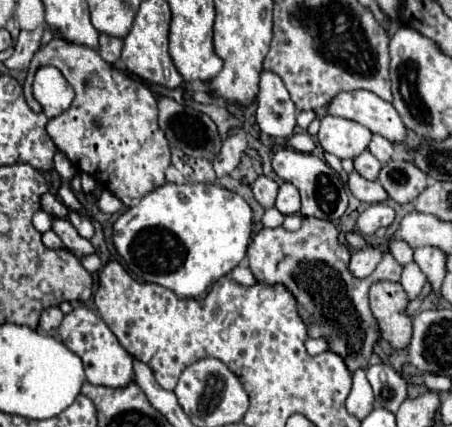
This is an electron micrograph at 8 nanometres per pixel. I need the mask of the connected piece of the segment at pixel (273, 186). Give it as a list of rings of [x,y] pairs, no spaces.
[[[260,175],[260,177],[252,183],[252,191],[254,191],[256,201],[258,201],[264,209],[274,207],[274,203],[276,203],[276,191],[278,191],[278,183],[276,183],[274,179]]]

